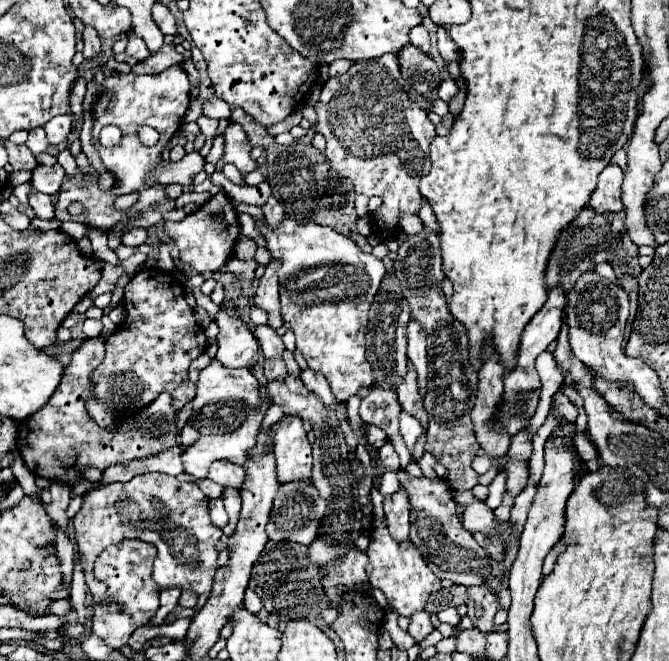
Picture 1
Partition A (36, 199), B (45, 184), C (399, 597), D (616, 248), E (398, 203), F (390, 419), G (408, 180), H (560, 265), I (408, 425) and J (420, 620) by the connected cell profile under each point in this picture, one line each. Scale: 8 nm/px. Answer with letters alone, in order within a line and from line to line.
A
B
C
D H
E G
F
I
J

